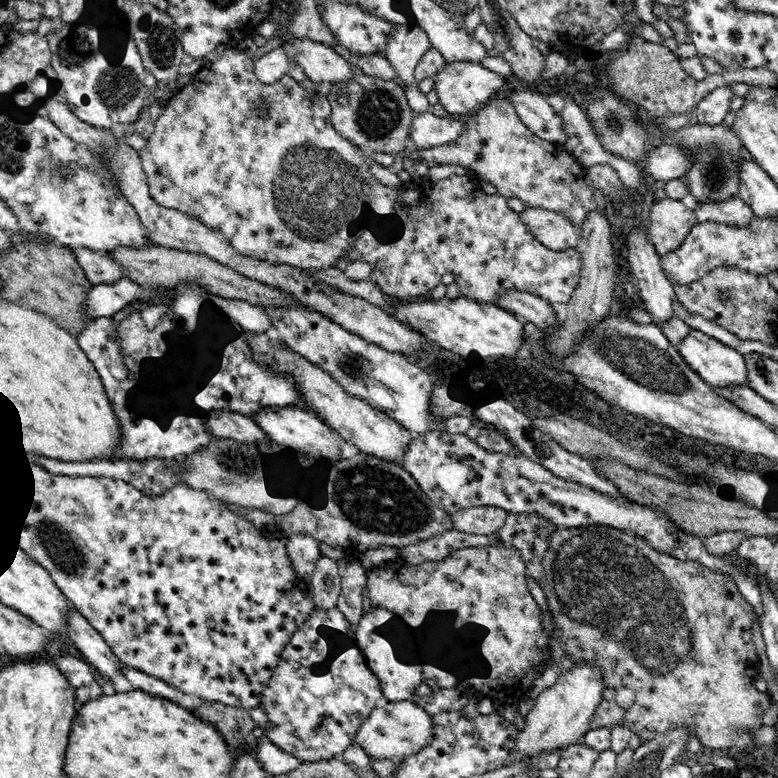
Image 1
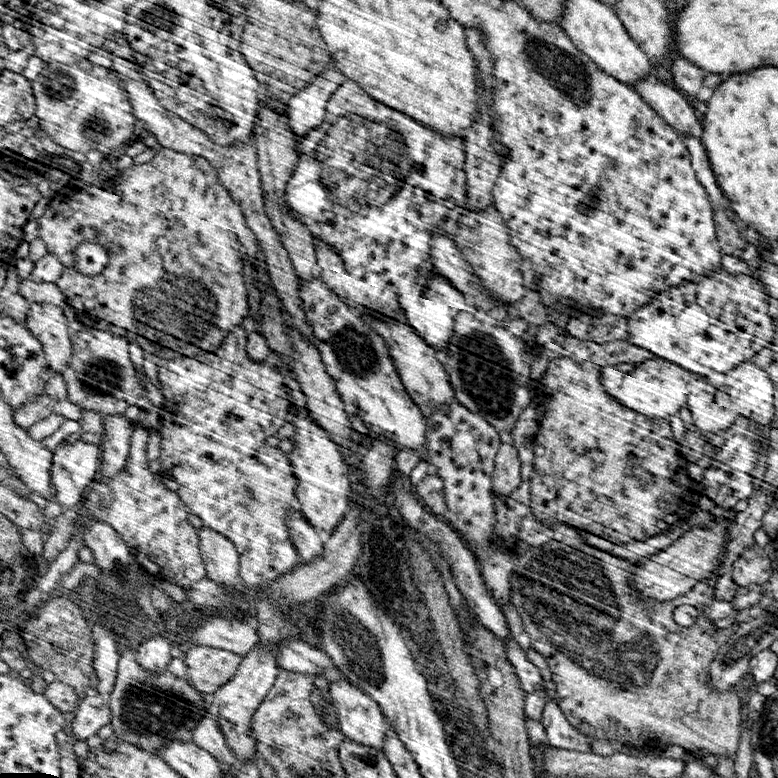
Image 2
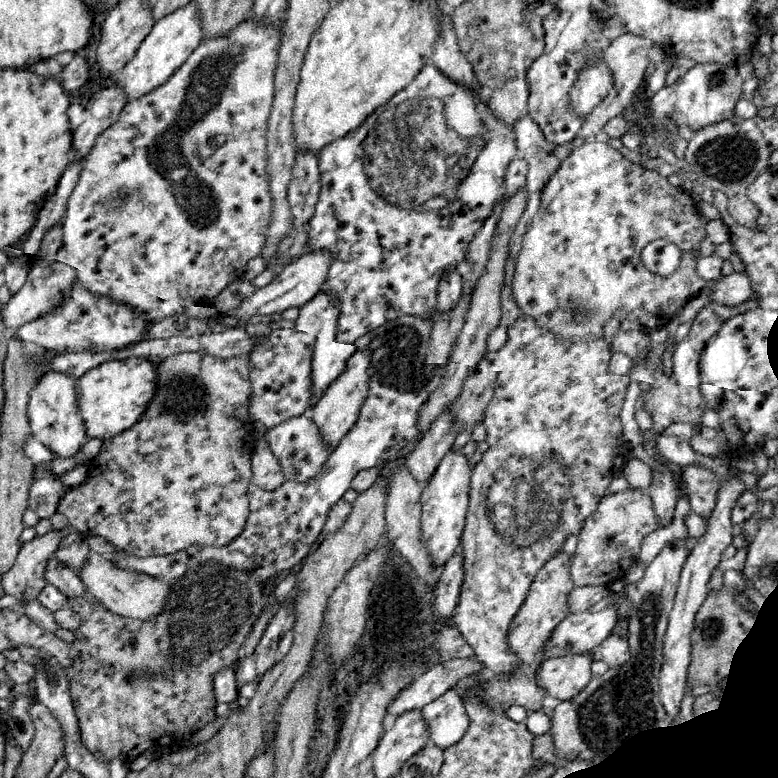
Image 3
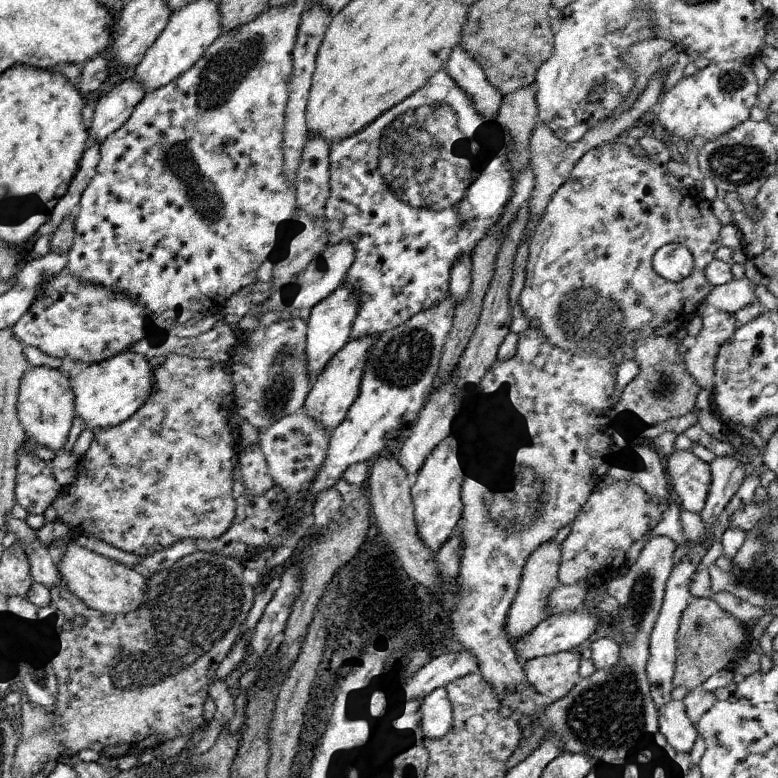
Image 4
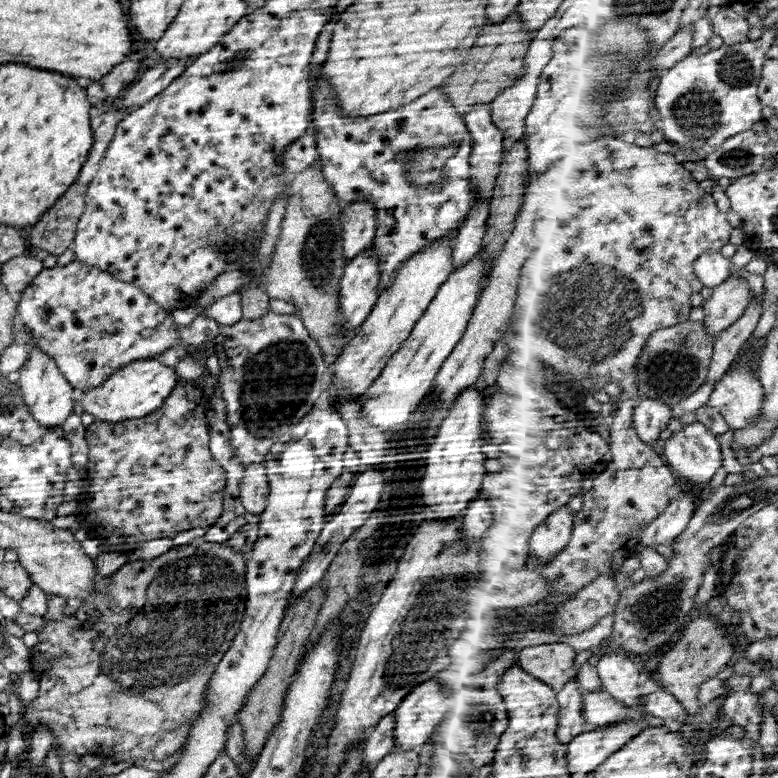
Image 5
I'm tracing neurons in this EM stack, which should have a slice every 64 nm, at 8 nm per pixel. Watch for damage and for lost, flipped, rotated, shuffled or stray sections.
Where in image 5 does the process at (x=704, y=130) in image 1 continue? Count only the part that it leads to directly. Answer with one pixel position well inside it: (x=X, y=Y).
(x=600, y=710)

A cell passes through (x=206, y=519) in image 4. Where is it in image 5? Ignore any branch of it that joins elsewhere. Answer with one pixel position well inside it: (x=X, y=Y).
(x=152, y=477)

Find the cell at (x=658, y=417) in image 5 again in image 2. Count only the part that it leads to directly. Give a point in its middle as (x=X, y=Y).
(x=118, y=429)

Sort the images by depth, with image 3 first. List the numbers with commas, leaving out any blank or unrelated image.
3, 4, 2, 1, 5

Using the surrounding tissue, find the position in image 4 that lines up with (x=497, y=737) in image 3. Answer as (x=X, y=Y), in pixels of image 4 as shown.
(x=486, y=735)

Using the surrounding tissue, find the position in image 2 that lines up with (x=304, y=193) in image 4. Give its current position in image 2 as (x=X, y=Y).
(x=487, y=198)

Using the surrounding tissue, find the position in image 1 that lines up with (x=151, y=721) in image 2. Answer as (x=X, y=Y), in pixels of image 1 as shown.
(x=723, y=161)

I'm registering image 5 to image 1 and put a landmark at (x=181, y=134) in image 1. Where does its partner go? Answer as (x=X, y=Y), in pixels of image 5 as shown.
(x=649, y=177)

